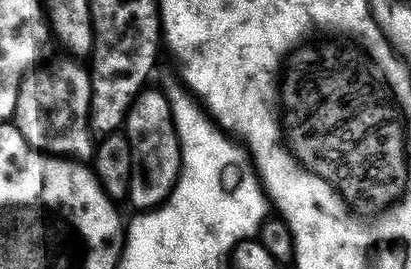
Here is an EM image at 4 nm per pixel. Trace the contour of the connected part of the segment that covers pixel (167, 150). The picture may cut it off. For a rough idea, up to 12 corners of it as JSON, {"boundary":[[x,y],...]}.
{"boundary":[[142,90],[125,116],[128,201],[169,201],[181,141],[168,93]]}

